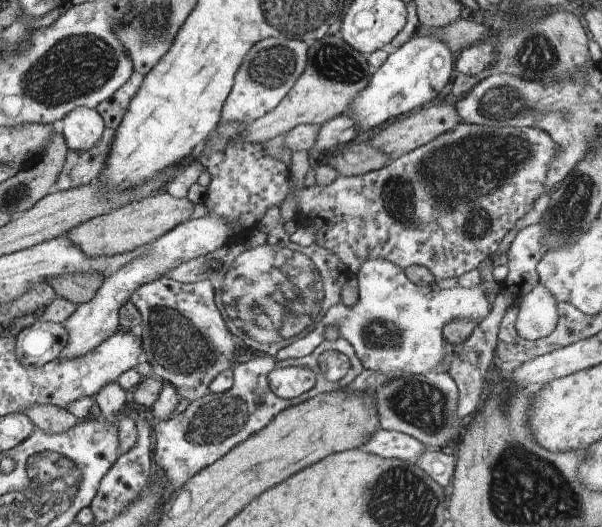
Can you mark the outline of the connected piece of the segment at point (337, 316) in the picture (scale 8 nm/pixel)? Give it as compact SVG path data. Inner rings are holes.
M372 258L362 264L357 281L360 283L360 300L356 305L347 307L339 303L327 310L325 317L310 334L299 335L290 346L279 350L274 355L276 360L301 358L310 354L325 340L326 327L334 325L340 337L352 345L363 368L422 375L445 361L444 326L460 319L475 325L483 321L493 308L482 285L452 289L441 289L436 283L419 285L409 279L407 270L384 258Z

